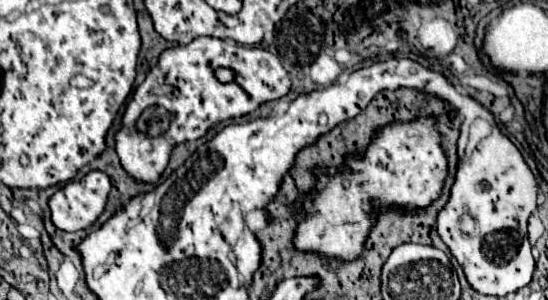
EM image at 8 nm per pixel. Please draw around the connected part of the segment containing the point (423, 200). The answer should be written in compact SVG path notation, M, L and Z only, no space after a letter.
M419 116L409 122L391 122L377 128L369 146L363 152L351 152L345 158L343 168L313 166L311 172L317 178L315 186L301 198L299 222L293 234L293 246L299 252L315 252L323 258L353 262L357 260L367 244L367 238L379 218L389 210L423 210L431 206L443 192L447 178L447 154L441 144L441 132L437 130L437 116Z

